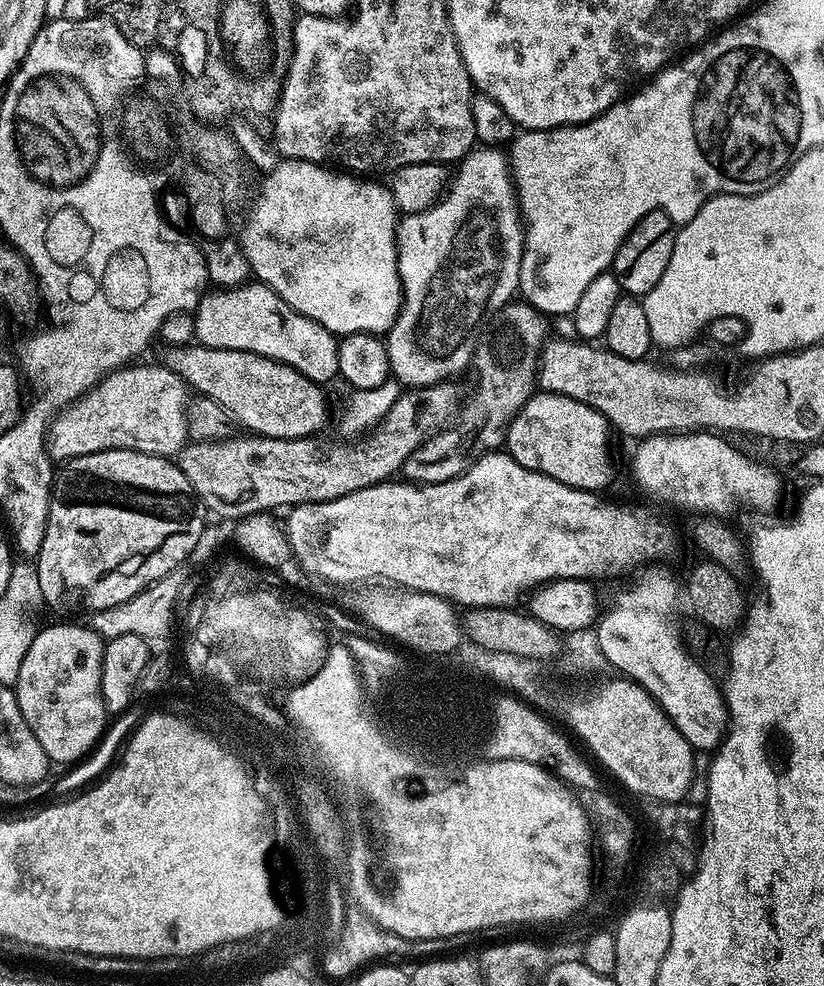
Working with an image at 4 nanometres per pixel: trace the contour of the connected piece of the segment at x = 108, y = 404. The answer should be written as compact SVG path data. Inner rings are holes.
M159 363L139 364L109 372L85 396L73 400L53 419L47 442L48 454L53 461L73 460L111 448L172 458L184 449L189 443L188 384Z

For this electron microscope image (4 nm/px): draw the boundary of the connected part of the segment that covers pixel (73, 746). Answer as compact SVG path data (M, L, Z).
M52 624L35 633L14 685L22 718L34 730L38 746L53 765L72 766L100 743L106 729L104 699L100 693L101 660L105 641L91 627Z

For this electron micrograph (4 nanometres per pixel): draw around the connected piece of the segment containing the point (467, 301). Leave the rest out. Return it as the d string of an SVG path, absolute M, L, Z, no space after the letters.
M476 146L472 151L459 161L457 172L451 173L442 195L435 203L430 204L424 212L414 212L405 215L396 225L396 265L400 275L400 312L396 315L395 322L386 333L386 343L388 346L388 362L392 367L391 375L405 389L428 388L432 384L442 384L445 380L459 377L459 372L464 367L473 363L478 341L476 341L476 331L487 322L488 316L503 313L509 304L513 303L520 286L520 267L522 266L522 254L524 253L524 229L526 227L520 212L520 202L514 179L510 167L510 160L504 156L499 147L496 146Z

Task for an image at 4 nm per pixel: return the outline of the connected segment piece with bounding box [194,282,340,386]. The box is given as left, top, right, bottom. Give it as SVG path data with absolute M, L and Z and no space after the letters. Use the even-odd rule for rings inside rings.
M245 282L238 288L209 291L200 299L200 304L194 309L196 321L196 337L201 345L226 350L252 351L254 354L264 355L278 363L303 374L319 386L326 385L327 380L336 380L340 367L338 366L337 337L326 330L318 322L314 322L305 314L292 309L266 284L259 282Z

